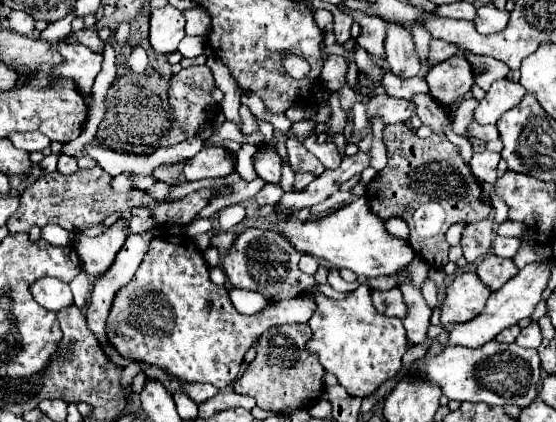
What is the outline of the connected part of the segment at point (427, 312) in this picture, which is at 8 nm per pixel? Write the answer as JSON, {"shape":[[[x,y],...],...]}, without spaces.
{"shape":[[[404,281],[404,283],[400,283],[400,289],[402,289],[406,305],[408,305],[408,315],[402,321],[406,335],[416,345],[424,343],[428,339],[428,325],[430,325],[432,309],[426,305],[420,289],[414,283]]]}

